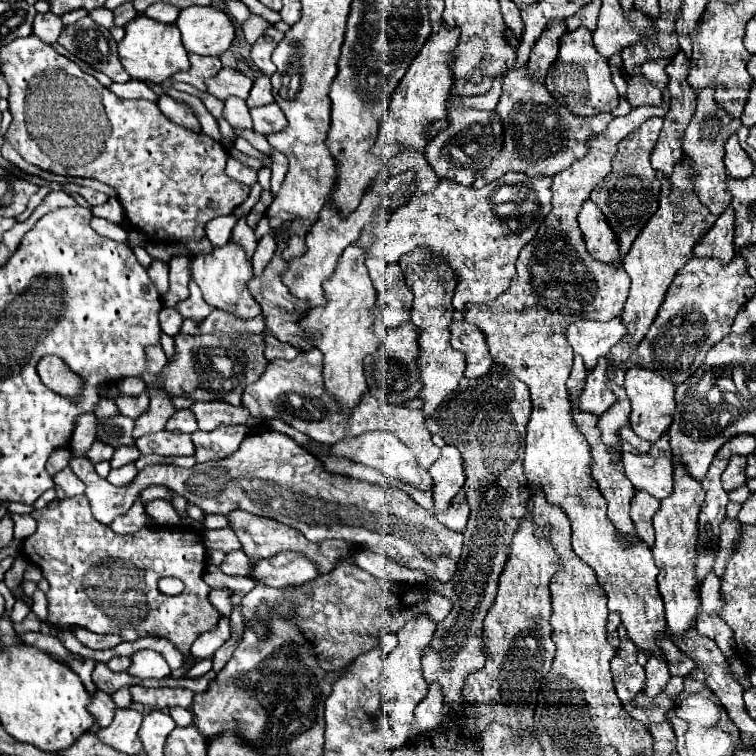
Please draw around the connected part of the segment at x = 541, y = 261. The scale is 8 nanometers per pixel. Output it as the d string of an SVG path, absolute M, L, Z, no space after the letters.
M662 93L662 107L634 107L628 115L616 117L608 123L606 131L602 135L594 135L588 139L588 153L578 159L578 163L570 165L566 171L554 175L552 183L552 211L548 217L544 217L542 225L538 227L538 233L534 239L520 251L520 257L516 261L516 277L510 283L510 289L506 289L502 295L498 295L494 301L488 303L466 303L464 319L472 325L476 325L482 335L486 335L486 345L490 349L490 355L508 367L518 379L522 379L532 397L532 415L528 421L528 435L526 435L526 455L524 455L524 471L526 479L530 483L530 491L546 491L546 497L552 505L558 505L564 509L572 523L572 547L574 553L586 561L598 577L598 583L604 587L604 593L608 597L608 609L616 611L622 617L622 623L628 631L628 637L646 653L662 657L660 647L656 645L656 635L666 629L664 621L664 603L656 585L658 567L654 565L652 551L646 543L630 543L628 537L618 535L614 531L614 525L606 517L606 499L598 491L598 483L592 477L592 455L590 445L586 445L584 435L576 429L574 417L572 417L572 401L566 391L566 379L572 369L572 347L566 341L566 327L570 323L582 321L582 319L596 319L596 321L610 321L622 313L630 277L622 267L614 267L602 261L596 261L584 245L582 231L578 227L578 211L582 203L590 197L592 189L610 173L610 161L616 153L616 145L630 135L634 129L638 129L646 119L650 117L664 117L668 111L670 93Z

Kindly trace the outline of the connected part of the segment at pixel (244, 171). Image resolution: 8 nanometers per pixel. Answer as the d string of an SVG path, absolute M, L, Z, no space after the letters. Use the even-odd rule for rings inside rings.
M228 157L228 165L226 165L226 175L238 183L244 185L252 185L258 179L258 173L248 169L246 165L242 165L240 161L236 161L234 157Z

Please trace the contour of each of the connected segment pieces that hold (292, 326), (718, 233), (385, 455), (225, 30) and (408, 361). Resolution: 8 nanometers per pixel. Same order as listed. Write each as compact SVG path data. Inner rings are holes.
M274 253L274 259L264 269L262 277L250 279L248 287L250 287L250 293L256 299L256 303L262 307L262 317L264 317L264 323L266 323L266 331L270 331L280 341L288 341L290 345L296 345L302 351L308 351L308 349L312 349L312 345L310 345L308 337L298 327L298 315L302 315L302 311L306 309L306 303L300 301L300 299L296 299L294 295L290 295L288 287L282 283L282 277L280 275L282 275L282 271L286 267L288 267L288 263L282 261L278 253Z
M728 207L714 227L694 247L696 257L716 257L730 263L734 257L734 211Z
M370 431L370 433L364 433L360 437L354 437L354 439L344 439L344 441L336 443L336 445L330 445L330 455L342 457L342 459L350 459L350 461L356 461L356 463L362 463L362 465L368 465L368 467L374 467L380 473L384 473L384 475L388 475L392 479L398 479L400 483L412 485L412 487L416 487L420 491L428 491L434 485L430 473L416 461L414 453L392 433Z
M186 7L180 11L176 25L188 53L222 55L234 39L230 17L214 7Z
M406 321L400 327L388 327L388 335L380 343L378 351L370 353L364 359L364 375L366 375L370 393L386 403L402 403L406 399L418 397L420 371L416 365L416 353L418 353L418 331L410 321ZM390 363L396 363L394 371L390 369Z

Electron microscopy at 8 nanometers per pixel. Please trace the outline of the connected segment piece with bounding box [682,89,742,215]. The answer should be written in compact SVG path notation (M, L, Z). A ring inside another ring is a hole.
M710 89L700 91L696 113L686 129L682 147L684 155L692 161L692 183L698 199L702 201L702 205L710 209L712 215L720 215L730 205L730 191L726 185L728 174L724 167L724 145L726 139L742 127L742 121L728 117L726 111L722 111L722 107L718 107L718 103L712 99L710 93L712 93Z

